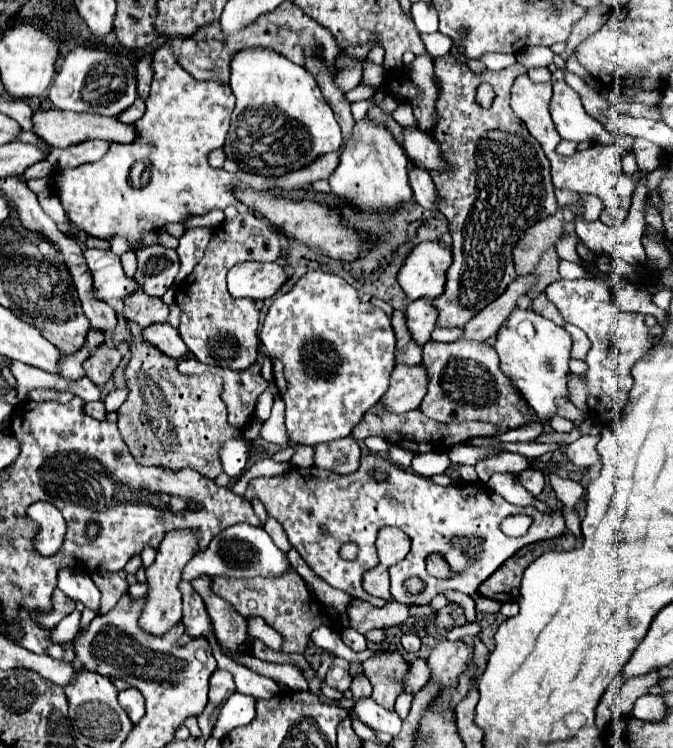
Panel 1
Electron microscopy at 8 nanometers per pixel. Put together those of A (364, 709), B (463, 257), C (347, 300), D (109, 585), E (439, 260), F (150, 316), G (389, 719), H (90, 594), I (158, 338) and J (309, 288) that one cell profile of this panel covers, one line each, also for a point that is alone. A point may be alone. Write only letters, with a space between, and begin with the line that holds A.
A G
B
C J
D
E
F
H
I

